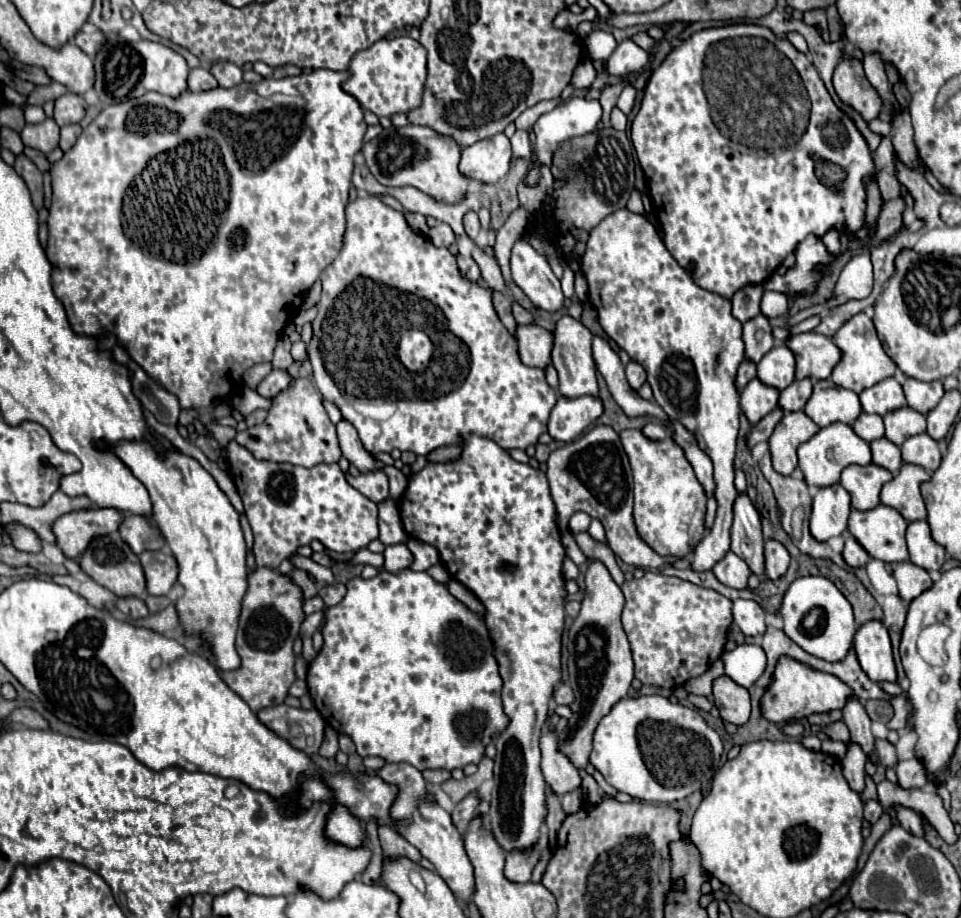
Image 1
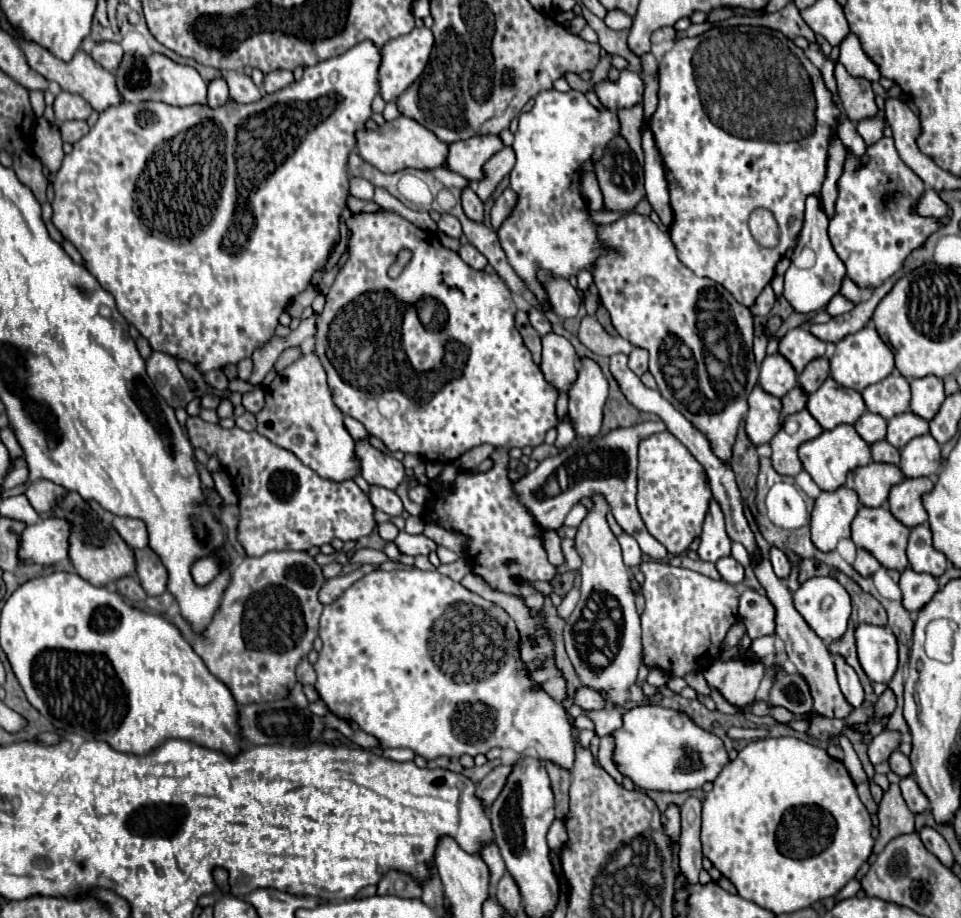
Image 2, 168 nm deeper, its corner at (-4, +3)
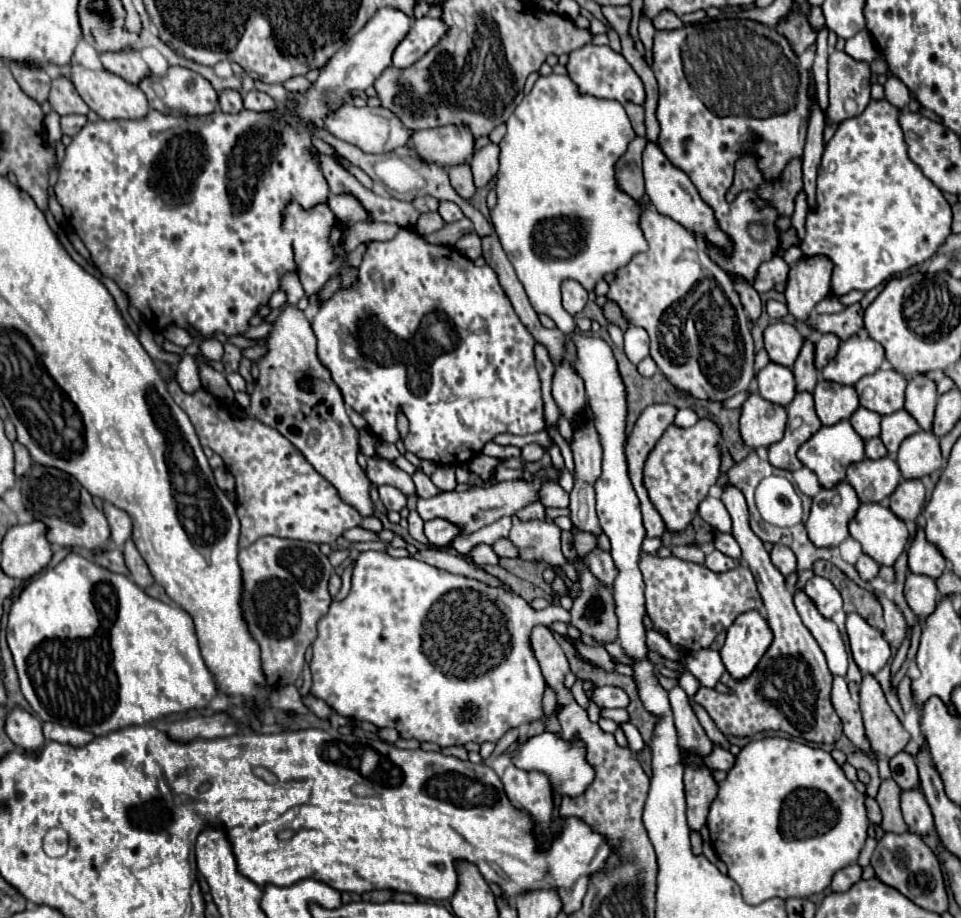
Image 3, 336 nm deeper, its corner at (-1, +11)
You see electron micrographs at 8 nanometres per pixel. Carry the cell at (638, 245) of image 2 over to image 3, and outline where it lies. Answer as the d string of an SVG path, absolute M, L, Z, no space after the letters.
M655 208L641 212L639 226L649 242L649 250L645 254L635 254L629 264L615 272L615 278L609 282L607 300L617 302L629 324L647 330L651 338L651 358L677 392L713 402L725 402L739 392L747 392L755 380L755 350L749 318L741 306L733 280L709 260L705 246L701 242L697 244L687 228L659 214Z

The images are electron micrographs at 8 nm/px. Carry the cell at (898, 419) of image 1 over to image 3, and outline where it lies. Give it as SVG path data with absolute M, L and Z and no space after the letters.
M897 410L889 416L883 416L881 420L881 440L885 442L889 454L895 454L899 450L899 444L919 430L921 428L917 420L907 410Z

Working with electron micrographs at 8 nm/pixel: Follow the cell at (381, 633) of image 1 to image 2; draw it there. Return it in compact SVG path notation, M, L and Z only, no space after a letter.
M376 570L354 582L320 616L322 650L318 654L316 690L328 710L346 722L356 722L376 736L382 748L410 748L434 760L438 756L486 754L490 748L510 748L572 770L574 738L566 710L530 678L520 658L516 622L494 602L466 590L460 582L428 570Z

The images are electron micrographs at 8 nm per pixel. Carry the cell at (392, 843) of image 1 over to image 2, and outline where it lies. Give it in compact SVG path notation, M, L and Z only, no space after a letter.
M390 870L380 882L376 894L396 894L400 898L420 898L422 888L416 880L412 880L406 874L400 874L396 870Z

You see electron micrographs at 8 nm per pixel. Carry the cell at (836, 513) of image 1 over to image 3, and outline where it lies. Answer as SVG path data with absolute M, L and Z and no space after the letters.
M839 482L837 486L833 488L821 488L817 496L813 496L813 506L811 506L811 514L809 514L809 520L807 520L807 534L809 534L809 540L815 544L815 546L821 546L821 548L829 548L829 546L837 546L841 544L847 536L849 536L849 530L847 530L847 524L849 520L853 518L853 514L857 512L859 508L859 498L853 490L853 486L849 486L849 482Z

